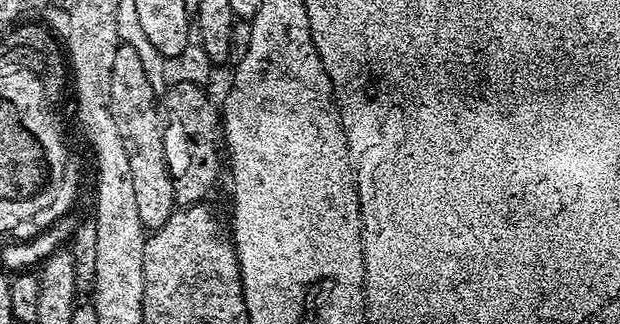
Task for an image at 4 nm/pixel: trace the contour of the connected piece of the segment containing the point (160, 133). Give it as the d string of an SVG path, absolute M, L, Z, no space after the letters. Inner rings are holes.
M119 45L116 49L116 61L112 63L110 78L110 104L112 117L116 117L120 141L124 141L124 149L128 153L128 165L132 165L136 210L140 212L143 228L150 233L156 232L176 210L174 177L171 164L166 164L168 144L164 134L164 115L160 110L159 92L152 89L148 69L145 68L140 53L127 45Z

